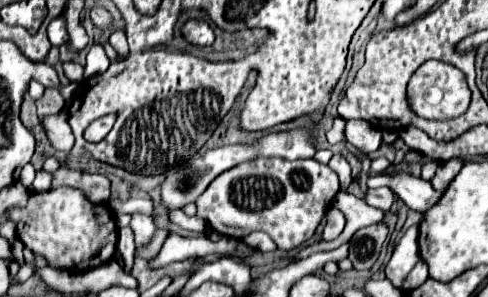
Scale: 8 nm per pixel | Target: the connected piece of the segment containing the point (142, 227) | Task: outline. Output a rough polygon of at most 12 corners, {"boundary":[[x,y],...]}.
{"boundary":[[132,215],[136,249],[146,247],[156,235],[154,219]]}

